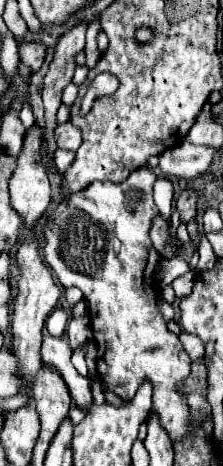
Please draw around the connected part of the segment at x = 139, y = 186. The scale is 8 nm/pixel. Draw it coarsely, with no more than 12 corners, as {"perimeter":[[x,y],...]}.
{"perimeter":[[152,169],[56,207],[44,261],[88,303],[98,377],[152,383],[172,441],[190,357],[158,309]]}

